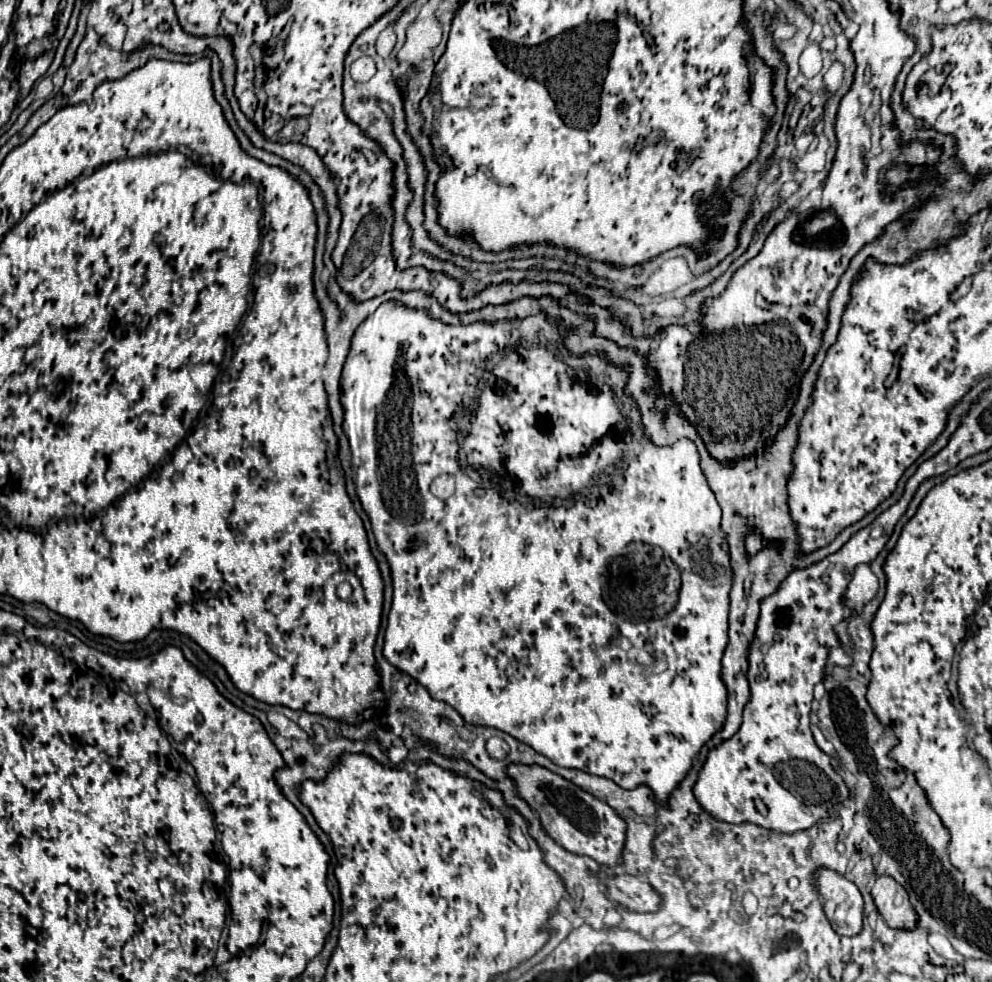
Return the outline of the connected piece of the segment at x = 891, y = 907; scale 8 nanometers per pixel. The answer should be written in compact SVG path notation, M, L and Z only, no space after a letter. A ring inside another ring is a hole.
M877 878L871 894L875 898L879 914L891 928L905 928L905 930L915 928L919 916L909 902L907 890L903 886L897 886L893 878Z

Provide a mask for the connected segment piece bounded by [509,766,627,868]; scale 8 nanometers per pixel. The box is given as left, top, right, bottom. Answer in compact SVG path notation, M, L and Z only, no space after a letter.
M509 766L509 776L517 780L521 798L525 798L539 812L541 824L555 842L565 846L569 852L589 856L595 862L611 868L621 864L627 824L607 802L593 798L573 782L541 766Z

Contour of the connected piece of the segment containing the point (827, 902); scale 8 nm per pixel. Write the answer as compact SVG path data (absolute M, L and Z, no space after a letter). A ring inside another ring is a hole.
M833 870L817 872L817 892L823 898L825 914L841 936L855 936L863 928L863 896L859 888Z

